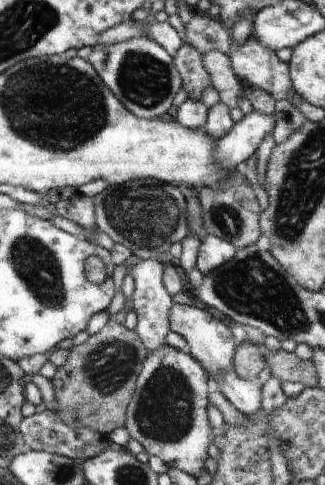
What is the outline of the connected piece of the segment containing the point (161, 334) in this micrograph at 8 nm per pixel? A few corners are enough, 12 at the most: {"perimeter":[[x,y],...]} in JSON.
{"perimeter":[[141,259],[134,277],[135,332],[150,353],[166,344],[174,302],[165,266]]}

